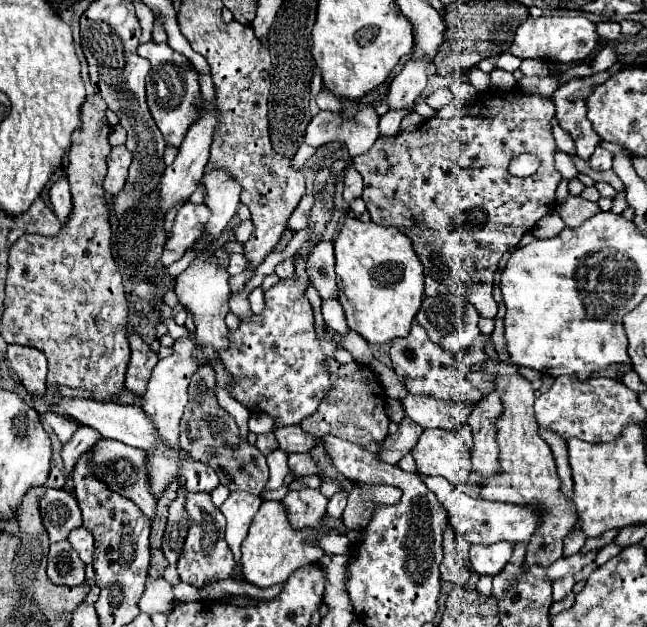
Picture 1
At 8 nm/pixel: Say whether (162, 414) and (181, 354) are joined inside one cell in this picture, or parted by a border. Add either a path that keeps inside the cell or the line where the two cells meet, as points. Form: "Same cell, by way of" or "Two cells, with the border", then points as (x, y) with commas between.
Same cell, by way of (171, 384)

